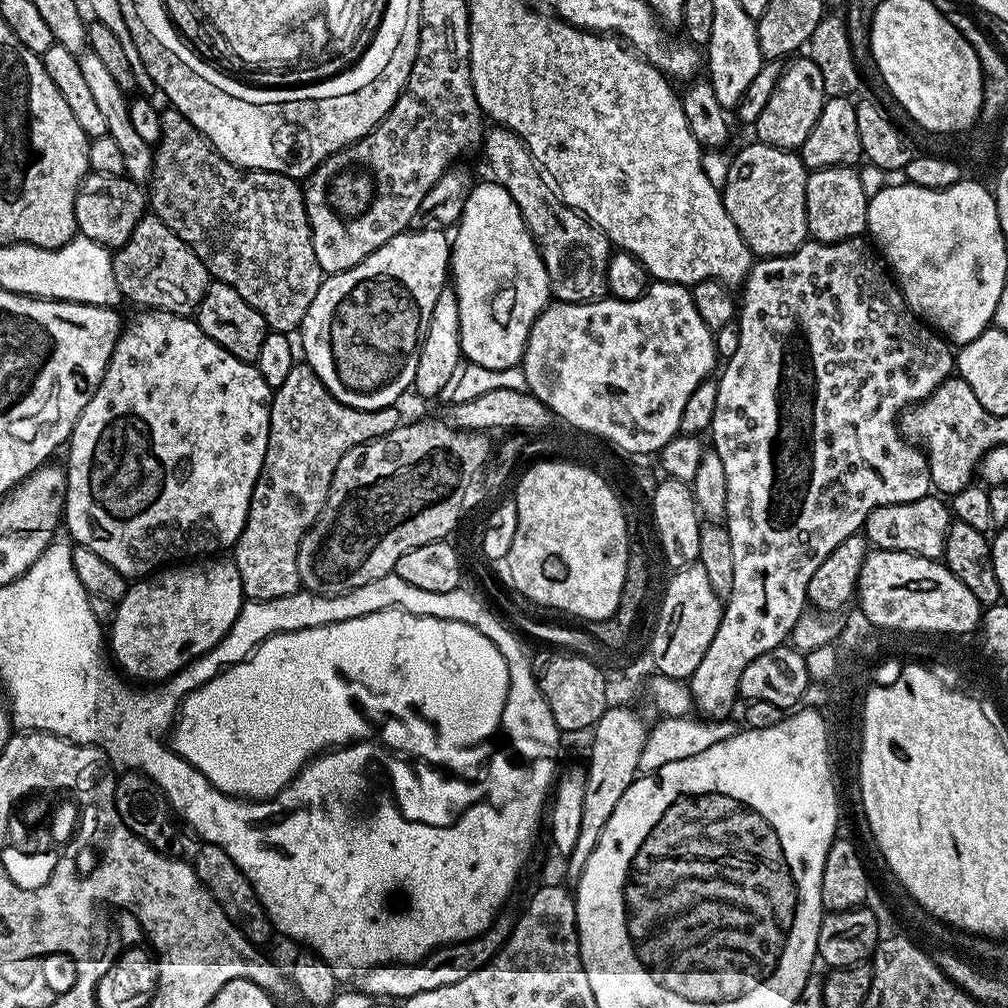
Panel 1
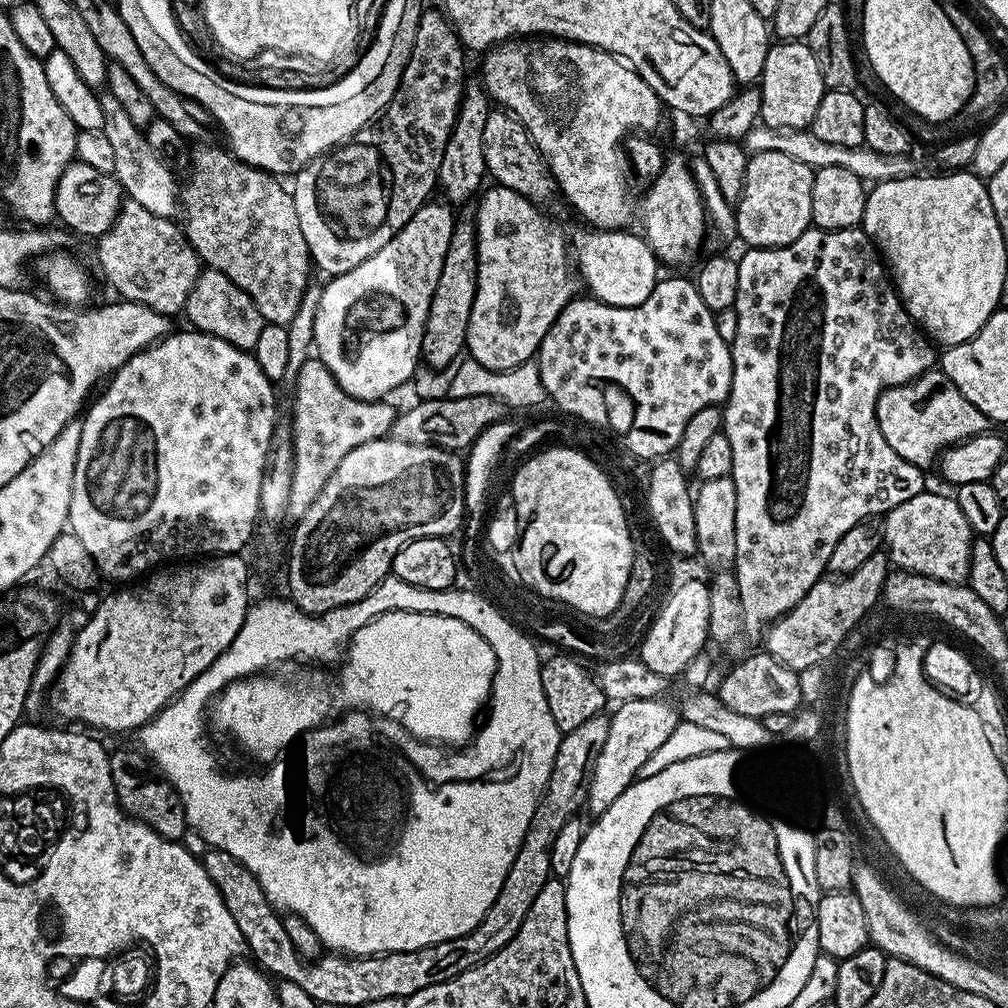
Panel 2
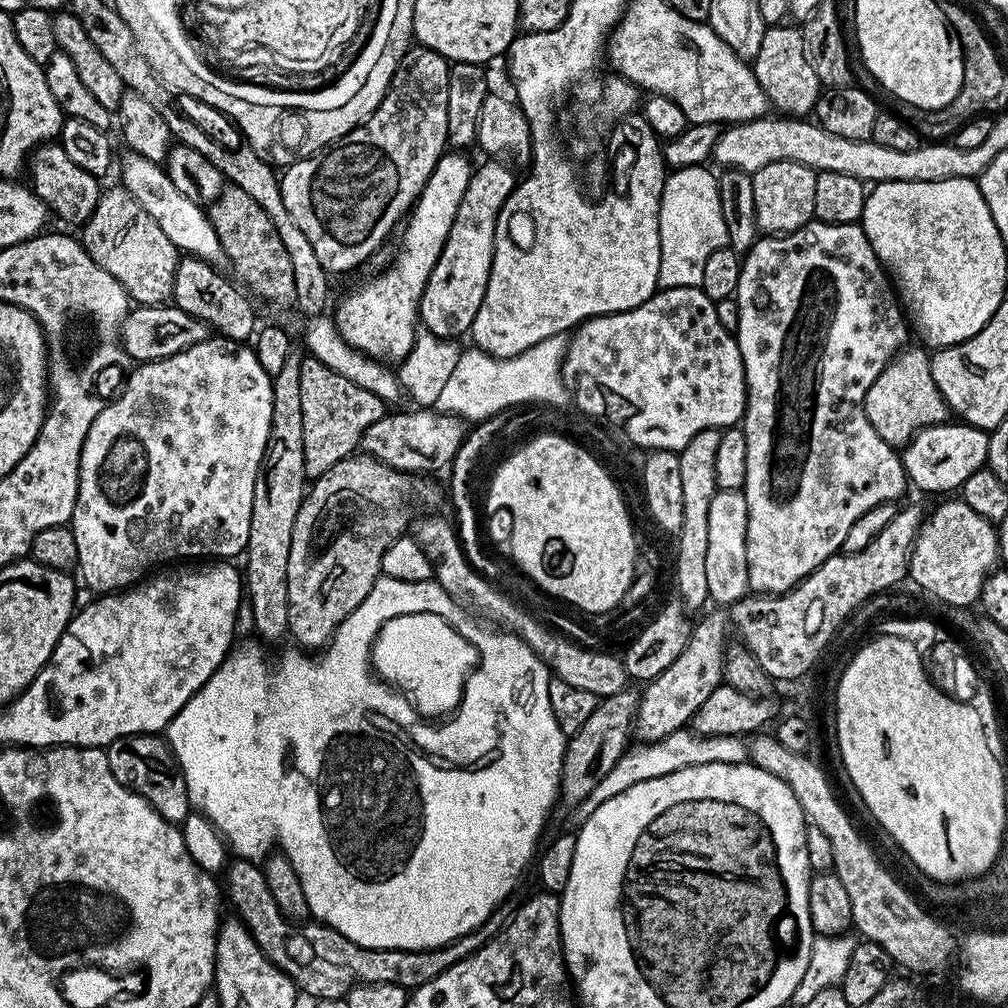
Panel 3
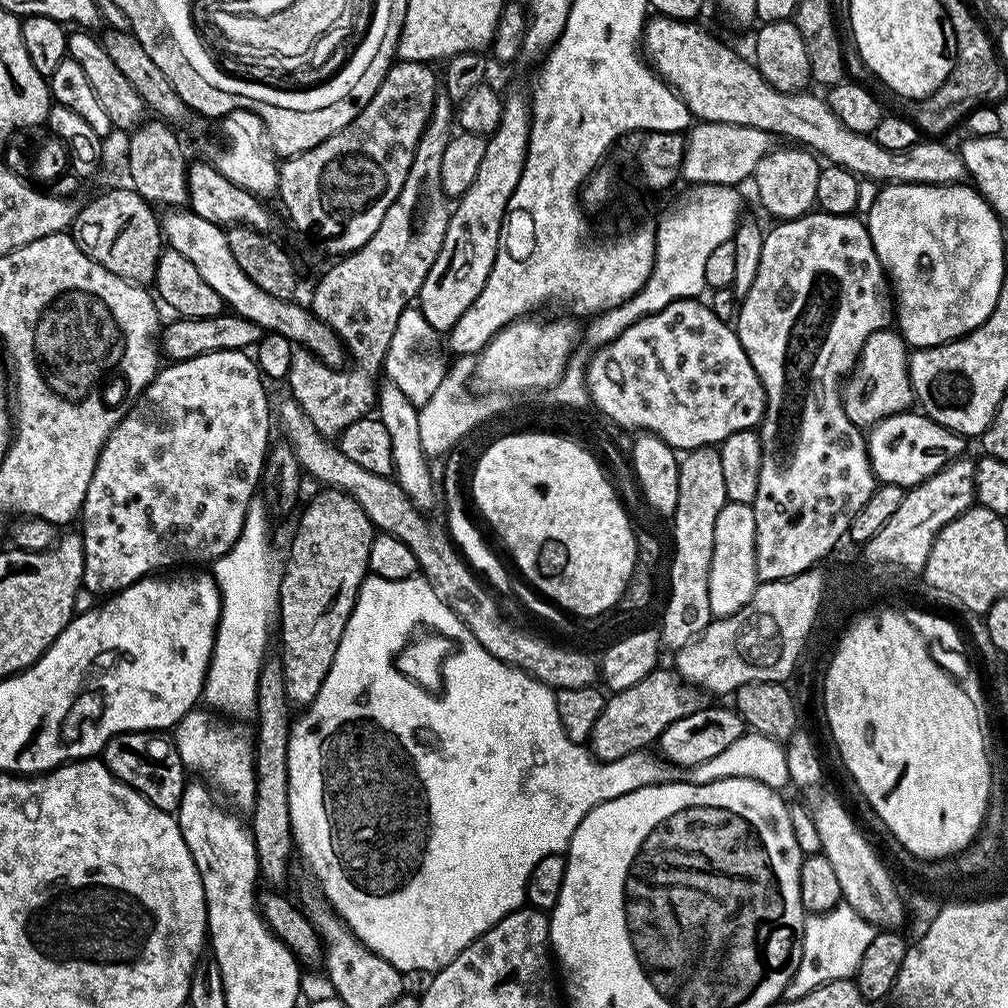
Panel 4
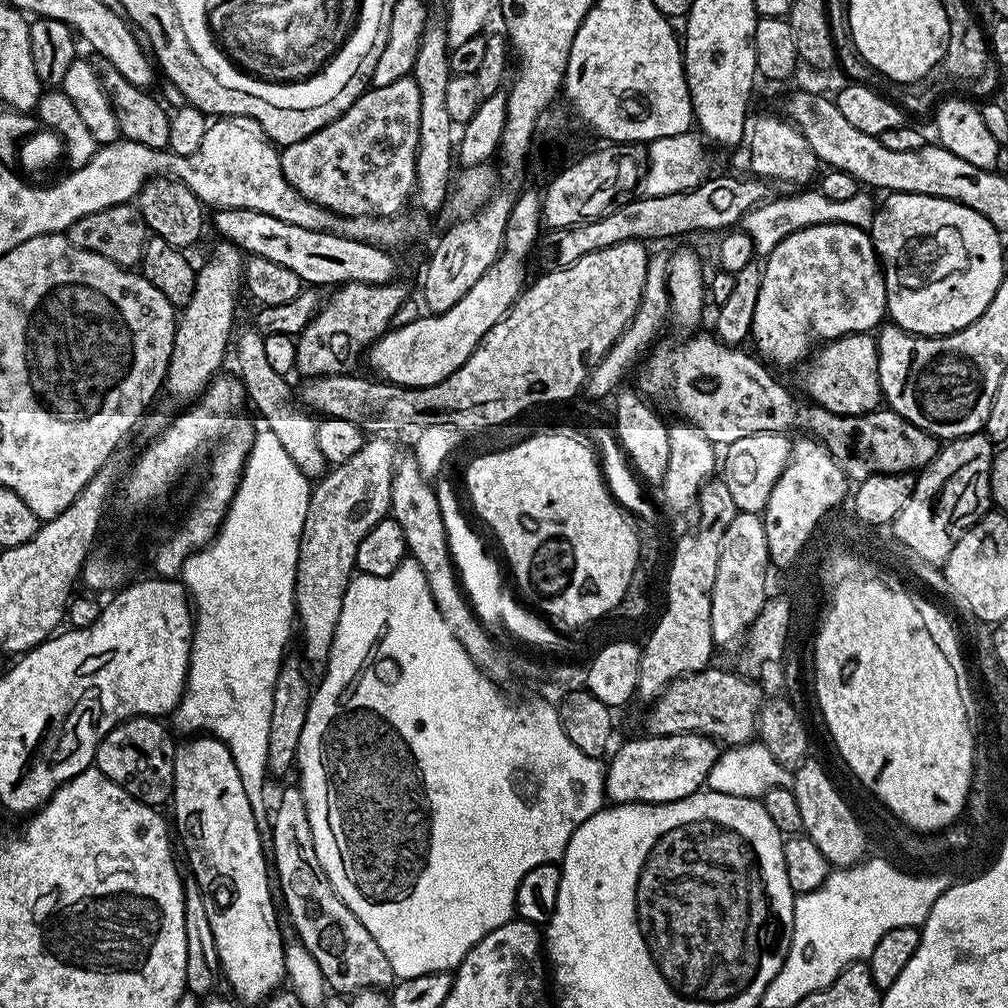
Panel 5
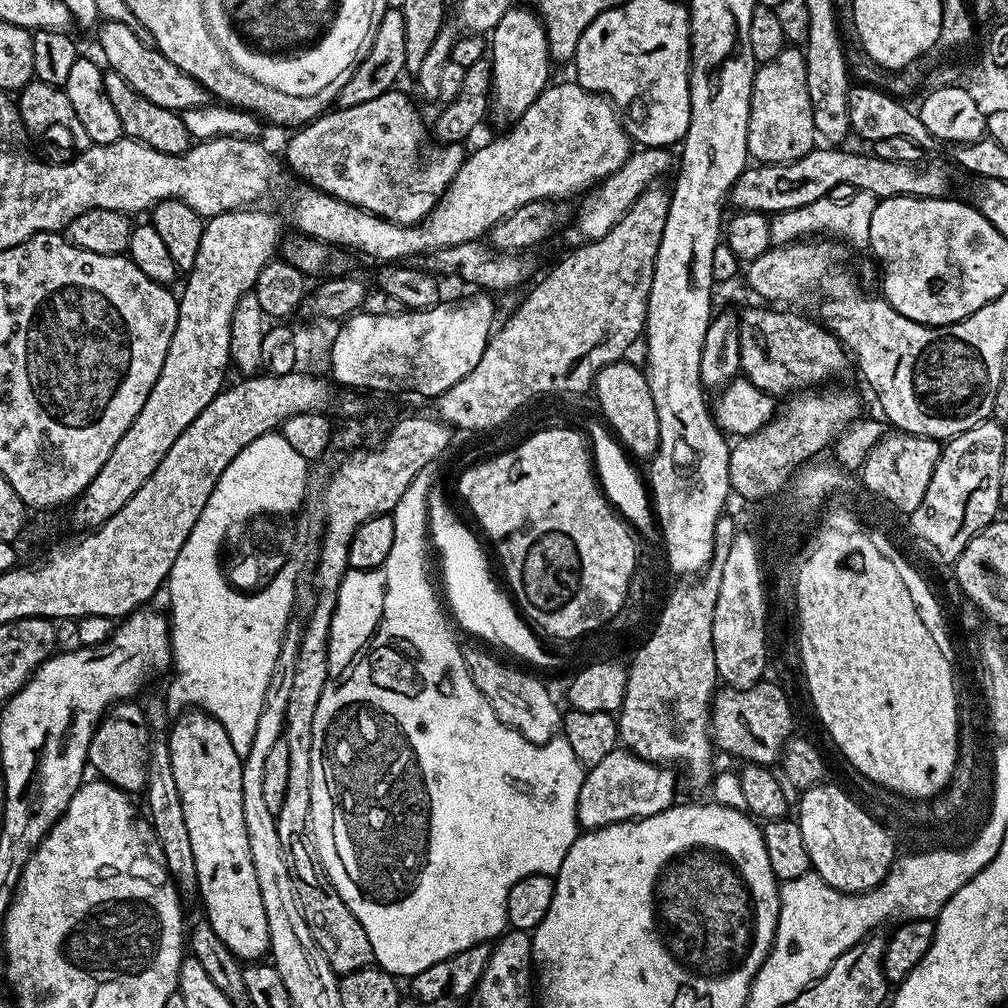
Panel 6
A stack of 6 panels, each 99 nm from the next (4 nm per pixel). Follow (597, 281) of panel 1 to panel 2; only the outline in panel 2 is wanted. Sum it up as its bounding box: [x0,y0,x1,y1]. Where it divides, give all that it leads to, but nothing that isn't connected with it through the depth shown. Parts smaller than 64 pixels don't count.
[482,110,558,206]

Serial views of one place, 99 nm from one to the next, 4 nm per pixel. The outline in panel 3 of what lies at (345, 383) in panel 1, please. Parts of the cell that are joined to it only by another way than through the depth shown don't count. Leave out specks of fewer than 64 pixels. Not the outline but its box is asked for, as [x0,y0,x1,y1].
[334,150,474,362]

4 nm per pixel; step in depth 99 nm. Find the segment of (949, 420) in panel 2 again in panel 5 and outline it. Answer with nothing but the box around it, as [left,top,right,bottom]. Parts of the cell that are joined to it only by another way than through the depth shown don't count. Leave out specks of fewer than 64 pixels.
[804,332,882,416]

